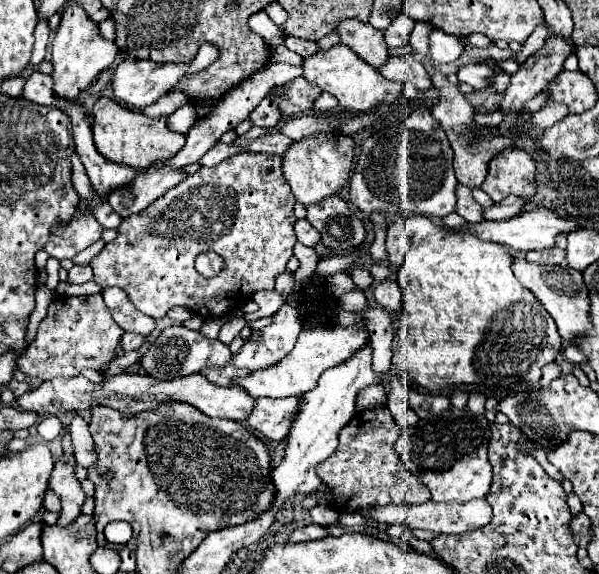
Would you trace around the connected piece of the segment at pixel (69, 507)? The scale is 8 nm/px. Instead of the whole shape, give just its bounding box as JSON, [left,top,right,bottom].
[49,457,85,527]

